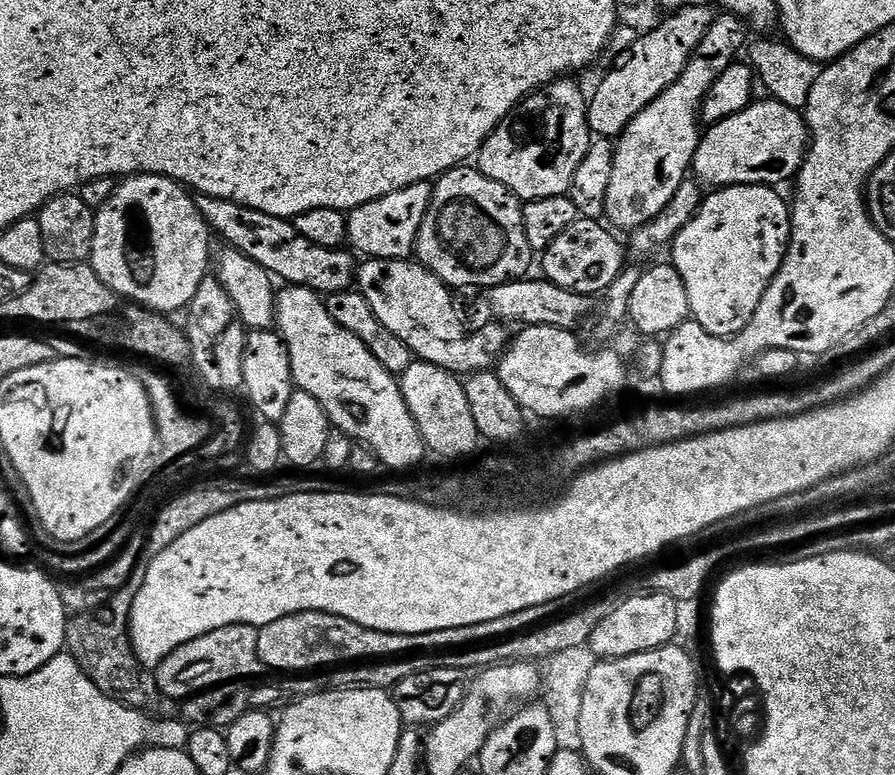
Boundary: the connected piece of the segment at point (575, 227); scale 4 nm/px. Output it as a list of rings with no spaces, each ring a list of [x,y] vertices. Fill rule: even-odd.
[[[577,218],[570,226],[566,226],[566,230],[562,230],[562,234],[558,234],[558,238],[554,238],[554,242],[550,242],[550,246],[546,246],[542,250],[541,258],[538,260],[538,268],[542,271],[543,279],[549,280],[554,286],[562,286],[562,290],[570,290],[574,294],[582,294],[589,298],[595,297],[595,292],[604,294],[608,287],[616,278],[618,278],[621,271],[626,265],[624,259],[624,252],[626,256],[626,248],[616,241],[617,233],[611,227],[605,226],[600,220],[586,220]]]

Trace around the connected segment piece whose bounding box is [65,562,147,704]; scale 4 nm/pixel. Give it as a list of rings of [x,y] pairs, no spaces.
[[[137,563],[130,579],[123,587],[116,589],[108,603],[114,622],[106,622],[96,616],[95,613],[82,613],[70,616],[67,622],[65,649],[69,655],[78,662],[80,668],[87,675],[98,690],[117,700],[120,703],[131,703],[132,678],[138,671],[136,656],[132,653],[132,642],[127,634],[129,614],[132,609],[134,598],[145,578],[145,563]]]

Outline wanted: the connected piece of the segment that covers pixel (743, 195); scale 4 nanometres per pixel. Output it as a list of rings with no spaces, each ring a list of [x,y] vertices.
[[[739,184],[713,191],[703,197],[694,219],[677,234],[670,245],[670,263],[686,282],[688,311],[691,319],[715,336],[733,337],[748,325],[758,302],[784,264],[788,241],[792,239],[792,213],[789,201],[766,184]]]

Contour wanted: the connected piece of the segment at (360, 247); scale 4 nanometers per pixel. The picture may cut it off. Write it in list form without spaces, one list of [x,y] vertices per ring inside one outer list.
[[[431,183],[411,184],[402,190],[394,190],[374,202],[366,202],[362,206],[347,213],[347,243],[361,257],[373,260],[407,260],[416,248],[416,235],[421,235],[426,210],[432,201]]]

